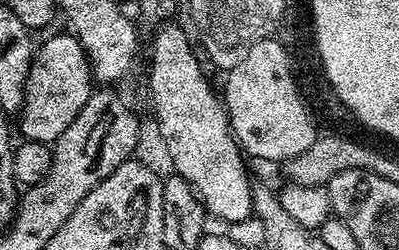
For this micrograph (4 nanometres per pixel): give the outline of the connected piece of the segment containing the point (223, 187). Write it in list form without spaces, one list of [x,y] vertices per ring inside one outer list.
[[[166,22],[152,33],[153,36],[153,65],[149,68],[149,92],[153,95],[153,112],[157,115],[157,128],[161,131],[161,140],[165,143],[165,152],[169,155],[169,160],[173,163],[172,171],[178,176],[182,176],[187,183],[191,185],[201,202],[205,207],[206,213],[210,217],[218,216],[219,219],[225,220],[229,224],[234,224],[240,220],[246,220],[248,216],[253,215],[253,207],[251,206],[251,190],[253,184],[249,180],[249,172],[245,169],[247,163],[246,157],[243,155],[237,140],[233,137],[233,131],[229,129],[229,116],[225,113],[225,106],[220,95],[213,93],[213,88],[209,85],[209,80],[205,77],[205,72],[201,69],[201,64],[197,61],[197,56],[193,53],[193,48],[189,45],[189,36],[183,29],[177,25],[177,22]]]

